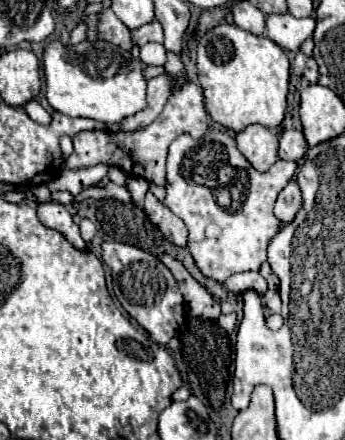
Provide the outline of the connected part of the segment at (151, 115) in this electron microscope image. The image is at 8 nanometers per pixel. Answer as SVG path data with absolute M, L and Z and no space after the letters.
M165 73L149 79L147 81L147 107L143 111L139 111L137 115L131 115L125 121L121 121L121 131L135 131L135 129L141 129L141 127L153 123L159 117L159 113L163 111L167 99L171 97L175 83L177 83L177 79L173 75L165 75Z

